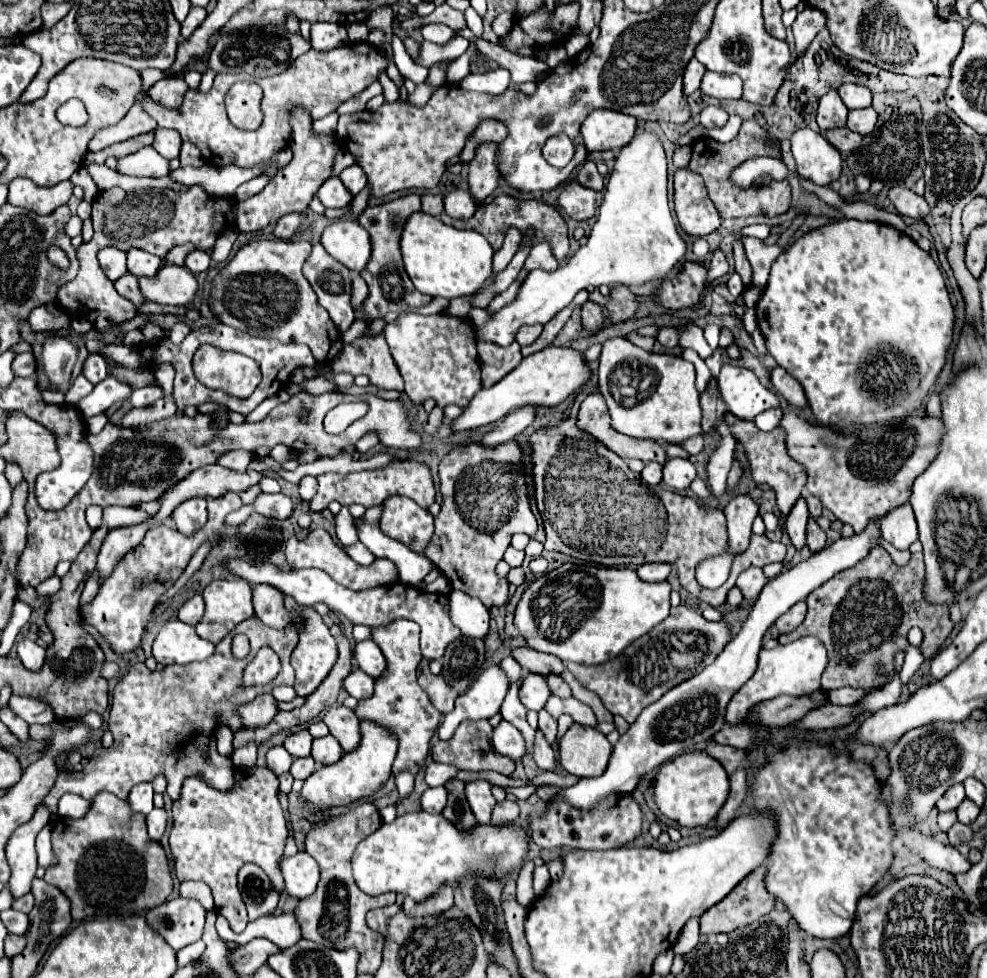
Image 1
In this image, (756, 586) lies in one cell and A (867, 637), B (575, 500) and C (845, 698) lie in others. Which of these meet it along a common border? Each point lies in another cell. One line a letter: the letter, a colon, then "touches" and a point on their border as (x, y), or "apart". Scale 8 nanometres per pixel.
A: apart
B: touches (744, 570)
C: apart

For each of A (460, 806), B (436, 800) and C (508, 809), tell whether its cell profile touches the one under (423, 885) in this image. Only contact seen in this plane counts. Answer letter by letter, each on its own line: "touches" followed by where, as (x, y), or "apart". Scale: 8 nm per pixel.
A: touches (456, 824)
B: touches (430, 811)
C: touches (502, 822)

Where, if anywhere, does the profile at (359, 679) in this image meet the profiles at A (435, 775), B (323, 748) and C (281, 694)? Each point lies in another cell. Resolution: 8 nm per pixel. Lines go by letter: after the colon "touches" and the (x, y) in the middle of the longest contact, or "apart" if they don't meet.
A: apart
B: apart
C: apart

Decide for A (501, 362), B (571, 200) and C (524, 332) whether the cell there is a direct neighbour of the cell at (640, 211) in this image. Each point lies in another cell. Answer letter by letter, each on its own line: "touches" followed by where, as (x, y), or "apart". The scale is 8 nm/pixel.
A: touches (501, 345)
B: touches (601, 203)
C: touches (526, 324)

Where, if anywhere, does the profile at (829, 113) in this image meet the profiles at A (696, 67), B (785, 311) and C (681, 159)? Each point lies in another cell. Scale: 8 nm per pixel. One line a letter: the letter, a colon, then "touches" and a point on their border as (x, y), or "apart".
A: apart
B: apart
C: apart

